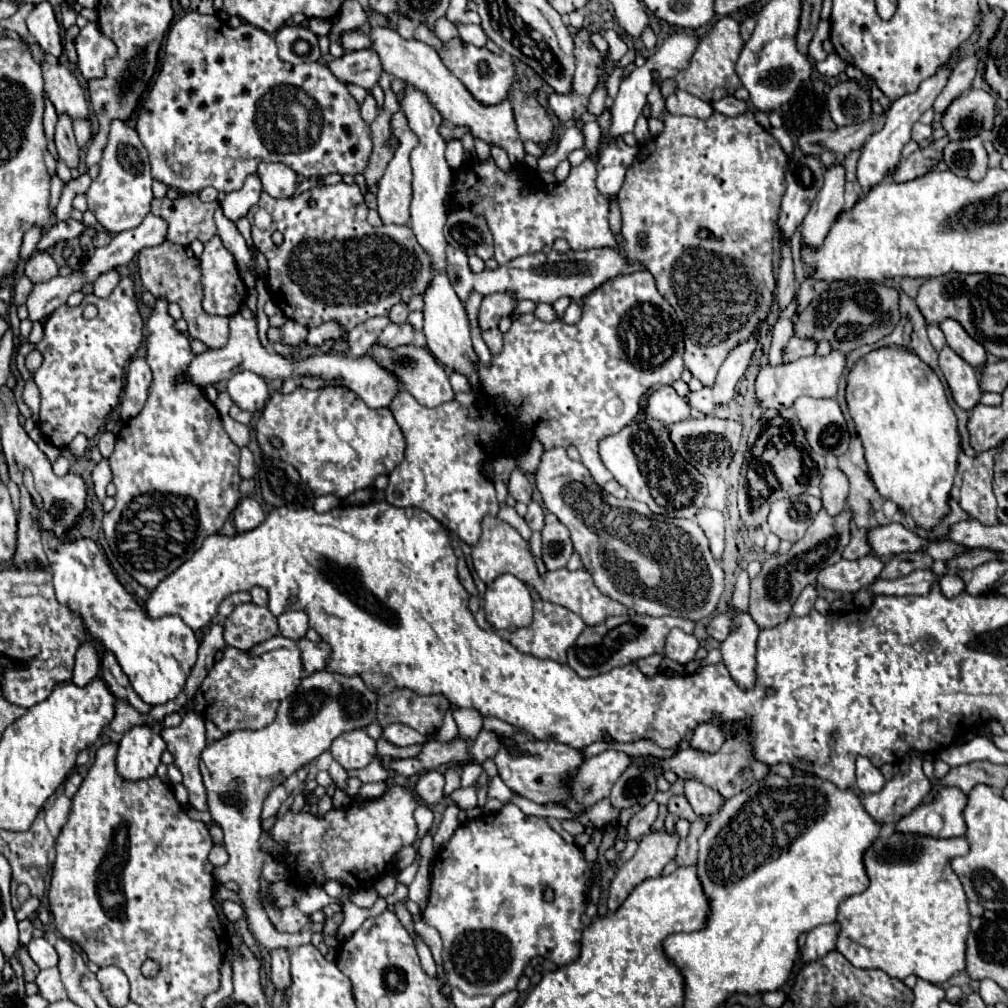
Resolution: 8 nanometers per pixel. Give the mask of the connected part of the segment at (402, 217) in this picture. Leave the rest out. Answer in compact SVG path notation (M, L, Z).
M398 111L394 117L392 117L392 131L394 135L398 137L400 145L392 157L392 161L388 163L386 171L384 171L384 177L378 181L378 213L382 217L382 223L396 223L396 225L406 225L410 221L410 211L408 211L408 205L410 205L410 199L412 199L412 189L410 189L410 181L412 181L412 171L410 171L410 151L416 147L418 139L416 135L408 129L408 123L406 123L406 117L402 111Z

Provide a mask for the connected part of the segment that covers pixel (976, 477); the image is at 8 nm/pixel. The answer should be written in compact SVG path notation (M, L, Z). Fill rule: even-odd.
M988 449L974 457L974 467L962 475L960 485L960 507L970 519L982 525L1000 523L996 517L996 495L994 495L994 465L998 449Z

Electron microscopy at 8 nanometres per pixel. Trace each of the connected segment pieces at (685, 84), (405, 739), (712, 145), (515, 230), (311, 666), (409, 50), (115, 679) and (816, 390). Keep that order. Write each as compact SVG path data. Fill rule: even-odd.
M732 17L718 19L710 27L710 31L704 37L700 37L688 69L682 69L676 75L678 89L682 89L702 101L716 101L726 95L732 95L738 87L742 87L742 81L736 73L736 61L738 61L738 53L740 53L742 45L744 45L744 41L740 37L738 21Z
M388 725L386 729L384 729L384 737L390 741L390 743L394 743L394 745L398 745L398 747L408 747L408 745L422 745L422 743L426 743L428 739L432 739L432 735L422 735L422 733L416 733L412 727L408 727L408 725Z
M658 85L648 93L648 101L652 107L652 115L654 117L662 117L664 121L664 131L654 137L652 141L648 141L646 145L640 147L640 153L636 155L634 163L630 165L630 169L626 171L626 179L624 185L618 193L618 205L622 211L622 237L624 237L624 249L626 249L626 257L628 261L640 261L640 265L644 265L656 279L656 287L660 291L660 295L674 307L680 323L682 323L682 331L684 331L684 365L686 369L700 379L704 385L712 385L716 371L720 369L722 361L728 357L728 353L740 345L740 341L748 341L748 337L752 337L752 333L758 329L760 321L766 321L770 315L770 307L774 301L774 287L776 287L776 279L774 279L774 221L778 219L780 213L780 199L784 195L786 183L784 183L784 171L788 167L788 157L784 153L784 149L780 147L780 143L762 127L756 123L754 113L752 111L744 111L740 113L740 117L726 117L720 113L712 113L708 119L696 119L696 117L678 117L678 115L668 115L664 113L664 99L658 91ZM700 227L706 227L710 231L708 239L698 239L696 231ZM640 233L648 235L648 245L644 249L640 249L636 245L636 239Z
M590 157L572 167L568 177L554 185L552 193L546 191L534 171L520 165L502 171L494 159L466 161L458 171L452 171L446 207L450 211L470 209L488 223L494 237L494 259L498 265L520 255L538 253L544 245L552 245L556 239L566 239L576 251L616 245L608 227L608 201L596 189L596 163Z
M302 637L302 639L298 639L298 647L300 647L300 653L302 653L304 671L308 675L326 669L326 659L328 659L328 653L330 653L330 647L326 643L324 643L324 647L318 647L310 639Z
M372 27L370 39L372 39L372 49L378 53L384 71L396 79L402 79L402 81L422 89L446 121L456 123L456 125L468 125L472 129L474 137L480 137L486 143L494 143L494 145L506 149L512 163L518 163L524 159L526 153L524 153L522 141L518 139L509 98L504 99L500 105L480 105L480 101L476 101L472 97L472 93L468 93L468 89L464 89L464 85L460 85L460 79L452 77L452 73L448 73L446 65L438 59L438 53L430 45L416 41L416 39L406 41L390 27Z
M104 653L104 659L102 659L102 669L100 669L100 677L104 679L104 683L108 685L110 693L122 701L122 703L130 703L138 713L146 715L150 713L152 705L144 705L144 701L140 701L140 697L136 697L136 691L132 689L128 677L124 675L124 671L120 669L120 665L116 663L114 655L112 653Z
M830 351L826 357L802 357L794 363L782 365L762 365L756 377L756 403L766 409L788 409L800 395L808 397L834 397L838 391L838 383L846 365L846 357L840 351Z

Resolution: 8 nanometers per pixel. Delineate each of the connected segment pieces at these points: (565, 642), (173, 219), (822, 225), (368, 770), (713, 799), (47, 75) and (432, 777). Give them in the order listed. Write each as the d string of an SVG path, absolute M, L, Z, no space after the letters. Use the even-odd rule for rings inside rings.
M540 599L534 603L532 625L516 629L510 637L510 643L522 653L528 653L528 655L532 653L534 657L540 657L540 659L552 659L558 663L566 663L566 649L578 639L578 635L582 633L584 627L586 627L584 621L576 613L572 613L570 609L564 609L560 605L554 605L554 603Z
M196 193L182 195L178 199L154 199L152 213L168 221L166 239L176 245L190 245L194 239L208 241L216 235L214 209L218 201L204 203Z
M842 159L826 167L824 171L824 187L816 195L810 205L808 215L802 221L802 243L810 247L820 247L832 221L844 207L844 185L846 185L846 169Z
M374 759L370 765L366 765L364 769L352 769L348 771L350 777L358 777L364 783L372 783L372 781L386 781L388 779L388 771L384 771L384 767Z
M686 781L684 795L690 801L696 815L714 815L724 805L724 799L720 797L720 793L716 793L712 787L700 781Z
M44 63L42 71L46 93L56 107L56 113L66 113L72 119L88 117L88 104L84 99L84 91L78 85L78 79L60 63Z
M428 771L420 777L418 785L416 785L416 793L424 799L424 803L434 805L440 801L444 791L444 775L438 771Z

